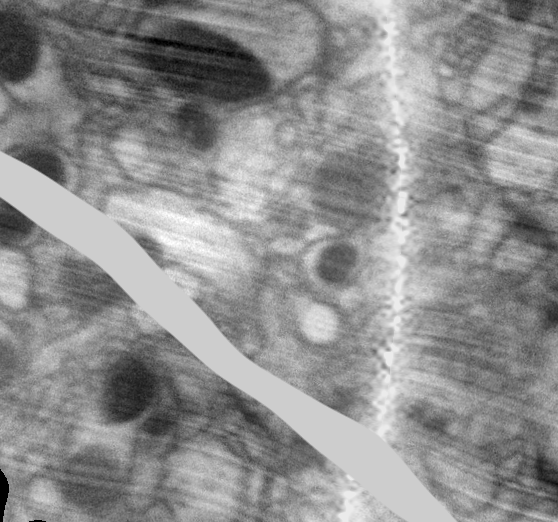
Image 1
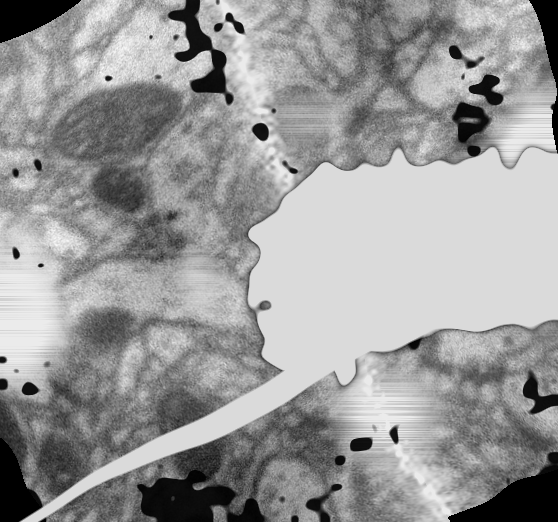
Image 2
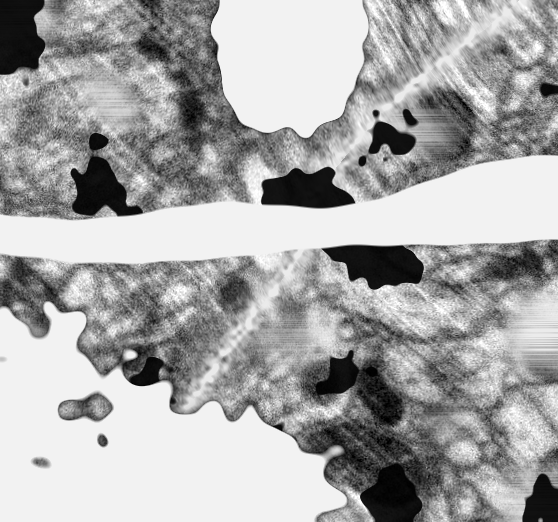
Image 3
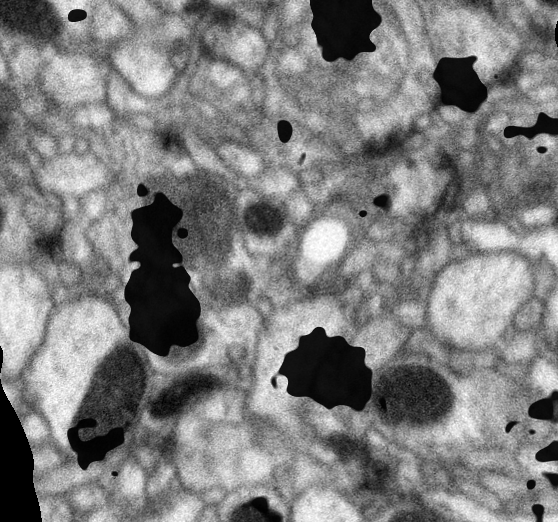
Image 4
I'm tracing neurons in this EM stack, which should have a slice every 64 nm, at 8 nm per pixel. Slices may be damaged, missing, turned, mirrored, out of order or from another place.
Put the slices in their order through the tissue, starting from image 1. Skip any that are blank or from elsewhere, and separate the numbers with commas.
1, 2, 3, 4

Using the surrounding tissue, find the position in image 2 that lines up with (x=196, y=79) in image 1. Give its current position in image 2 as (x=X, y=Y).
(x=113, y=139)

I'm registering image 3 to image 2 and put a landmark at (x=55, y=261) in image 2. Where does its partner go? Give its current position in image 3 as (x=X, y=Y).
(x=464, y=359)

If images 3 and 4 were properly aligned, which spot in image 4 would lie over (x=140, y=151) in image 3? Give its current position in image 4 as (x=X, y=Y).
(x=342, y=111)

